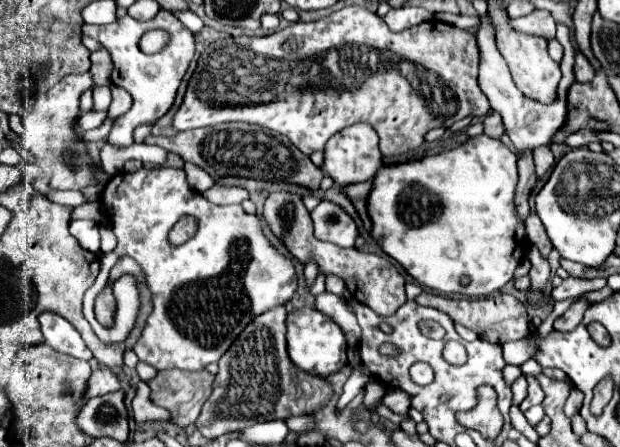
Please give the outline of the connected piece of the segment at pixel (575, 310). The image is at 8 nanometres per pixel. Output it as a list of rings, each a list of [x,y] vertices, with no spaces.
[[[575,299],[573,305],[571,305],[561,317],[555,319],[555,325],[553,325],[553,327],[577,327],[577,325],[581,323],[581,319],[583,319],[585,309],[587,309],[589,305],[591,305],[591,303],[589,303],[587,299]]]

